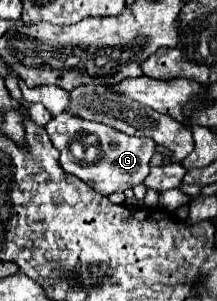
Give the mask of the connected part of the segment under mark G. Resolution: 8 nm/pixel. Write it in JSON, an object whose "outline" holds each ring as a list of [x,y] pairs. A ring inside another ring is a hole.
{"outline":[[[62,113],[50,119],[46,133],[52,145],[60,151],[60,165],[66,173],[76,175],[102,195],[124,191],[142,183],[150,173],[150,159],[156,153],[156,143],[148,137],[130,137],[110,125],[86,121],[72,113]]]}

